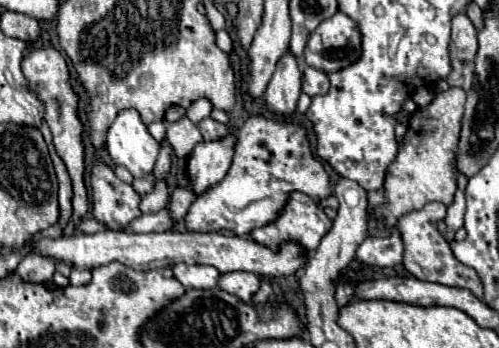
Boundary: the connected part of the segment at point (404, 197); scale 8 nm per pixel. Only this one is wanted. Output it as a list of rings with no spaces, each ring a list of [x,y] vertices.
[[[449,87],[447,91],[435,93],[429,105],[417,107],[411,115],[407,133],[399,143],[397,159],[389,165],[383,187],[369,193],[369,211],[375,211],[375,217],[381,217],[385,225],[393,227],[401,215],[423,209],[429,201],[439,201],[445,205],[453,203],[453,195],[457,191],[455,155],[461,133],[463,105],[465,91]]]

